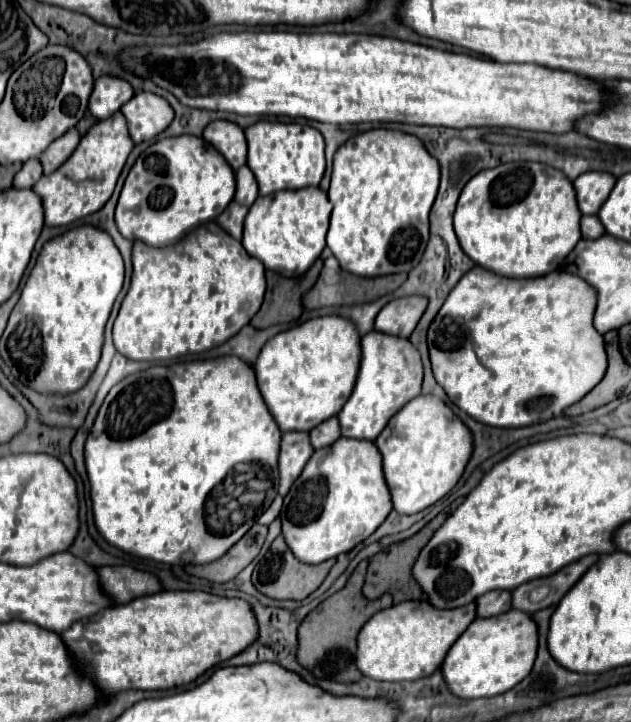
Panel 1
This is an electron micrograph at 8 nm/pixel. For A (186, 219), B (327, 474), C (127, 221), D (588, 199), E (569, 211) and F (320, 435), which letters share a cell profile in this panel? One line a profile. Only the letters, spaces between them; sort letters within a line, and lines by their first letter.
A C
B
D
E
F

